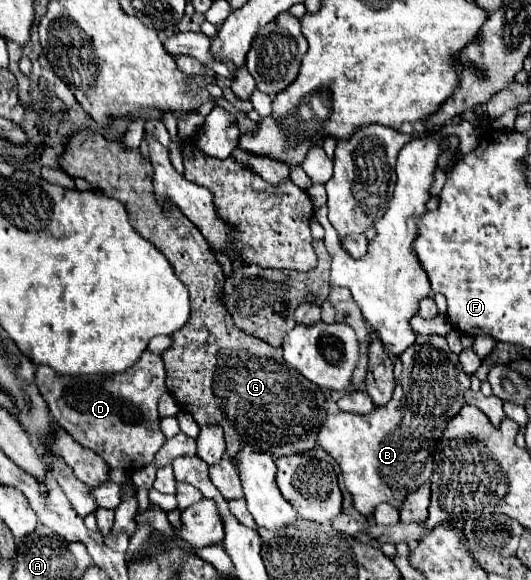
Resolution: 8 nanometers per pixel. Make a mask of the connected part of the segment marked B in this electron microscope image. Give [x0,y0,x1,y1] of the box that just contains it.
[318,335,470,517]

